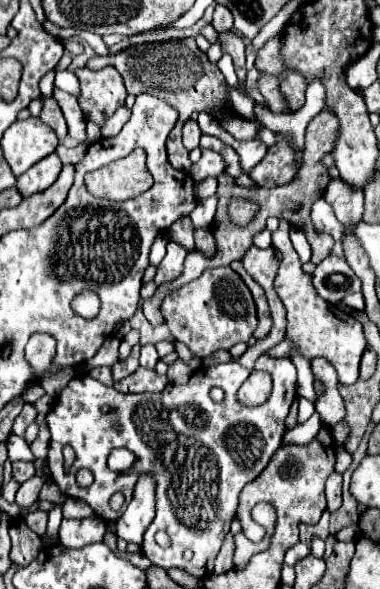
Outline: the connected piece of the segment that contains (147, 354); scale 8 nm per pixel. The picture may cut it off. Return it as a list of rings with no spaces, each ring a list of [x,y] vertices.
[[[144,345],[144,347],[142,347],[142,355],[140,355],[140,365],[142,365],[142,367],[148,367],[148,369],[154,369],[156,361],[158,361],[156,347],[154,347],[154,345]]]

